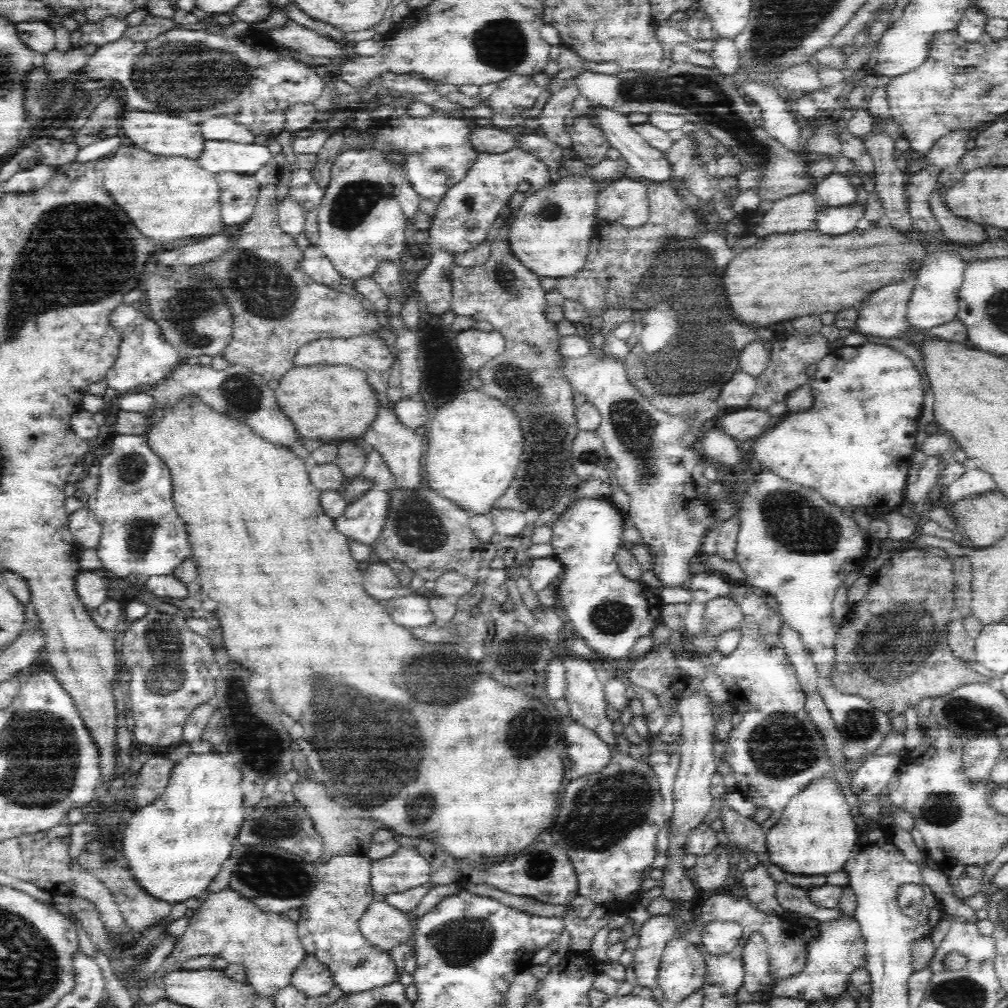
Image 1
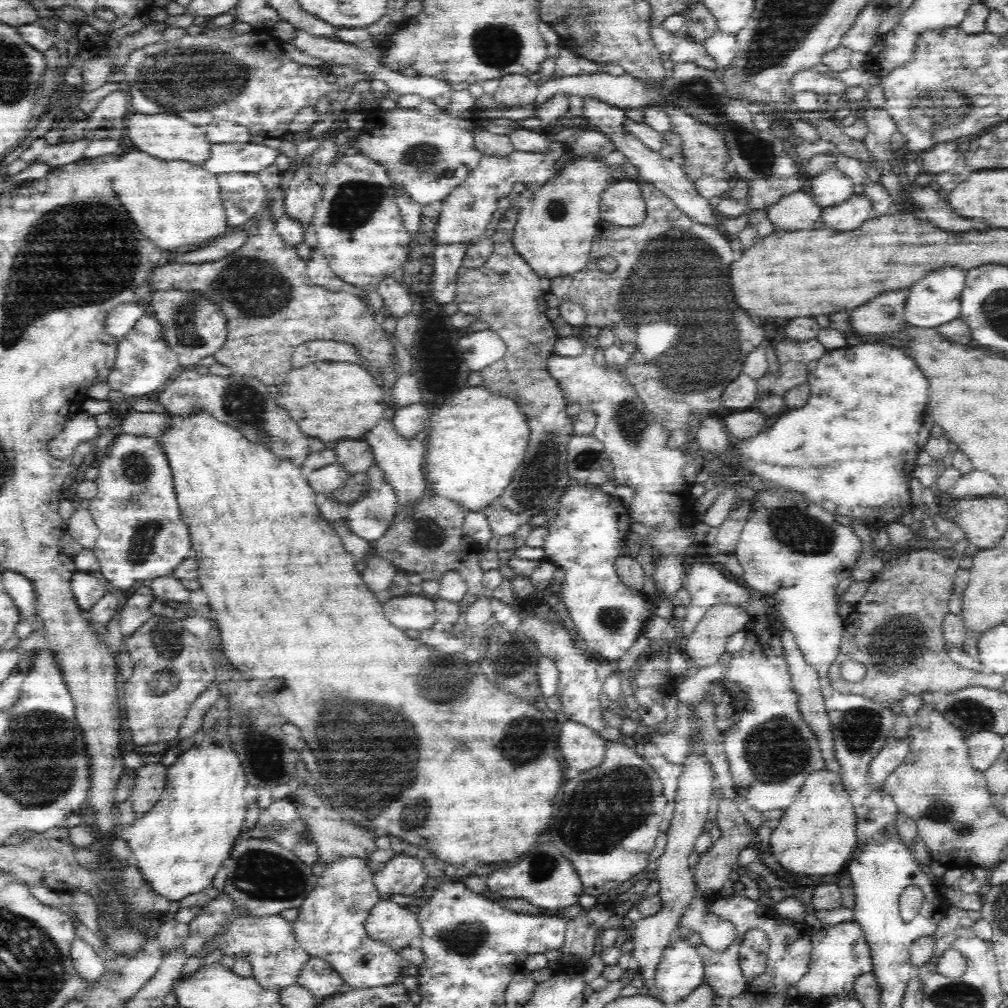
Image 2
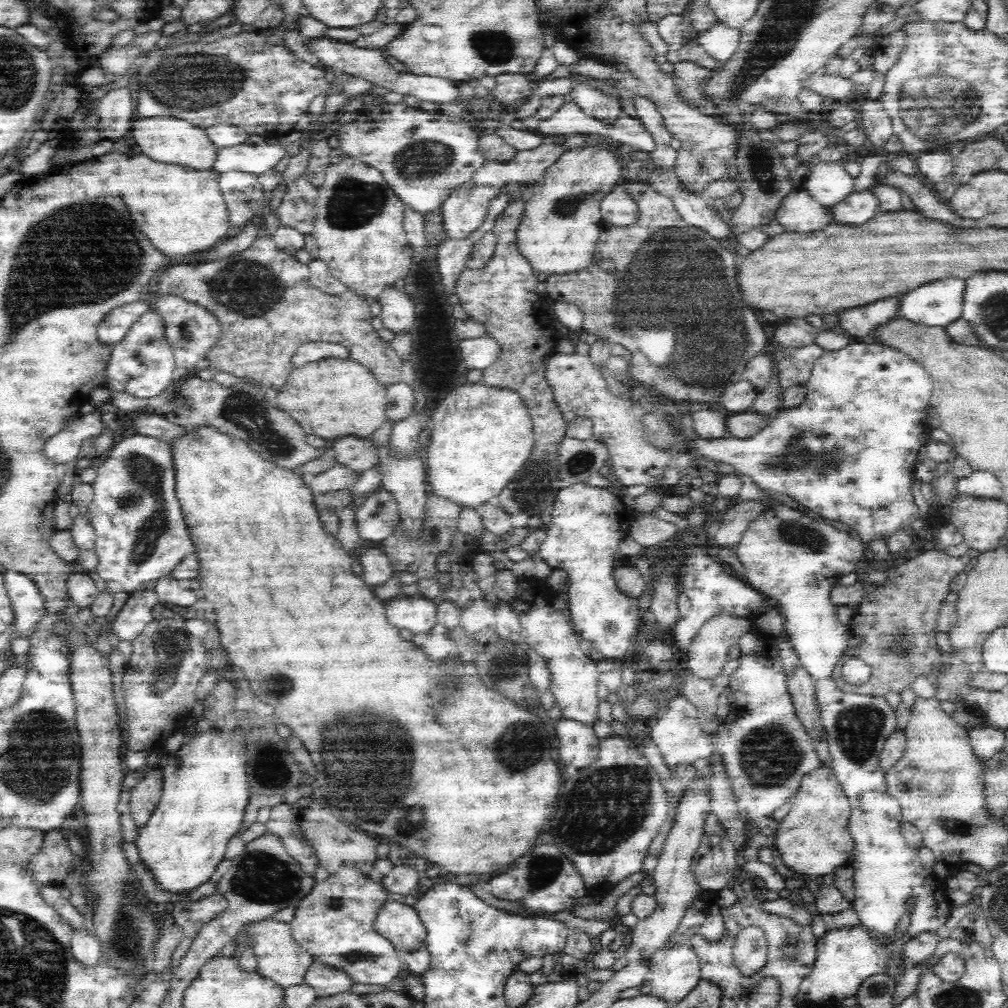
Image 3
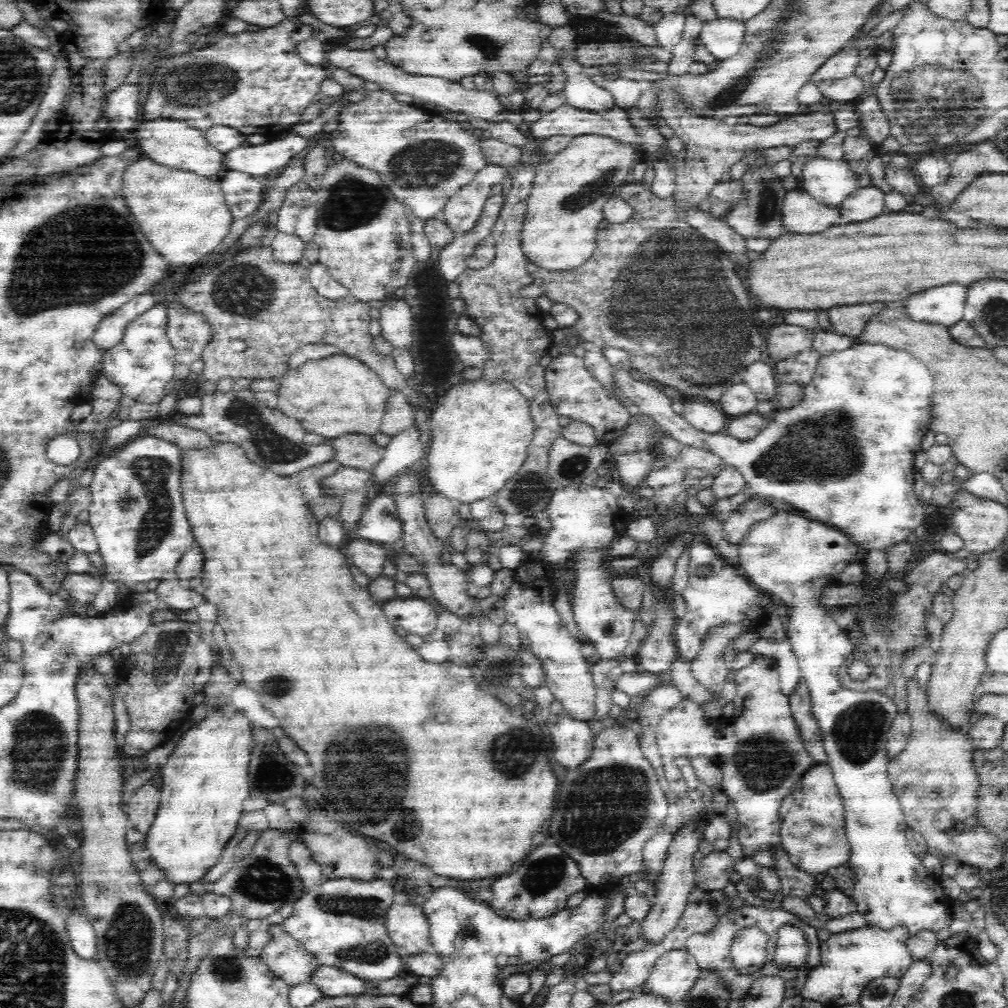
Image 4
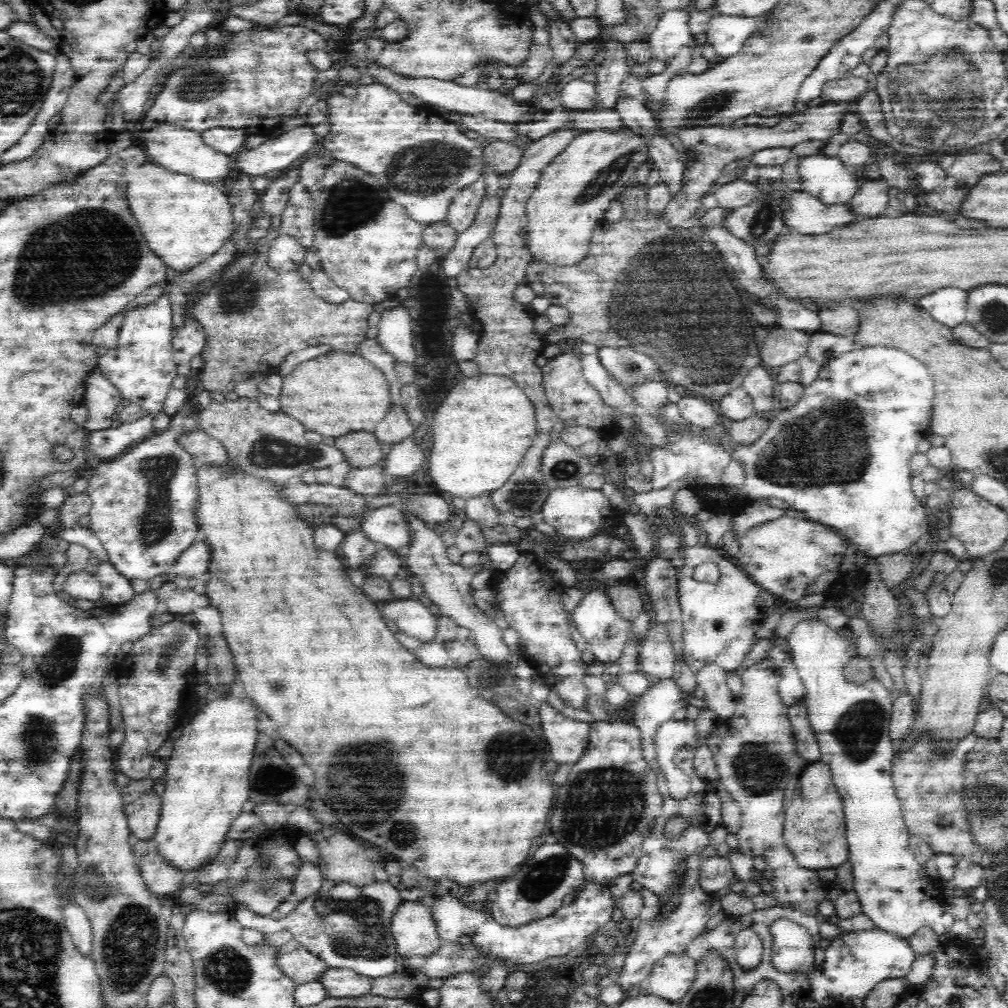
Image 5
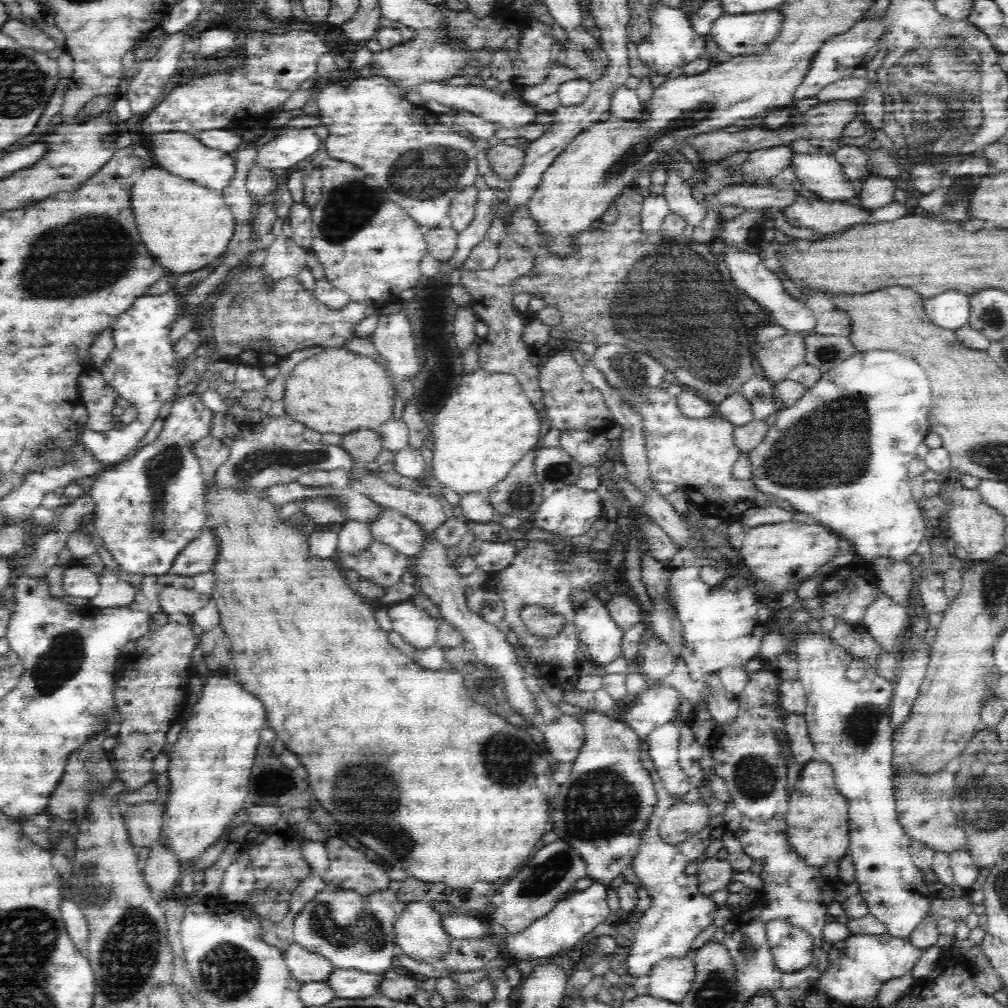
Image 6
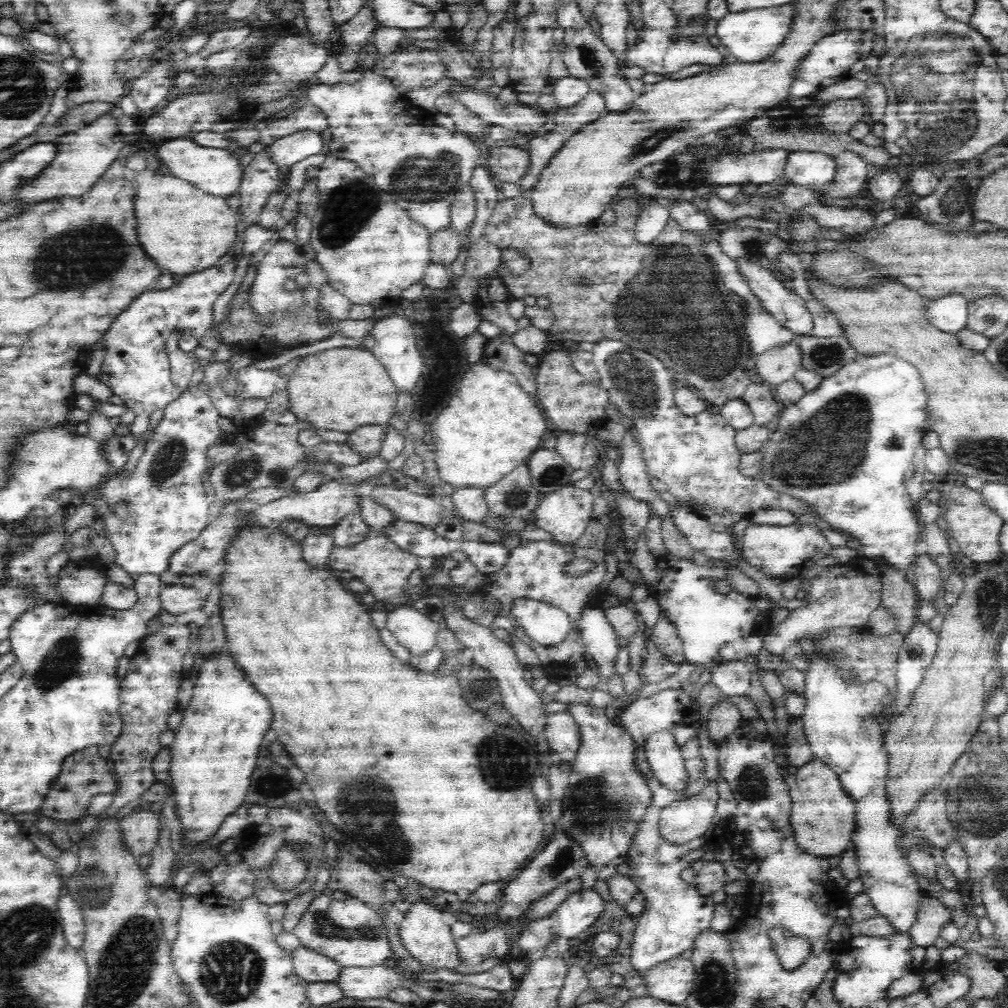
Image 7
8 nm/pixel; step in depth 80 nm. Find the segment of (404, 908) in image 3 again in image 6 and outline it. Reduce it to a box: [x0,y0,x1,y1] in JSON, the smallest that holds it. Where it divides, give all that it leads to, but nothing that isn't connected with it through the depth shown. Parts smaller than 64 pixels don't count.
[393,903,451,965]

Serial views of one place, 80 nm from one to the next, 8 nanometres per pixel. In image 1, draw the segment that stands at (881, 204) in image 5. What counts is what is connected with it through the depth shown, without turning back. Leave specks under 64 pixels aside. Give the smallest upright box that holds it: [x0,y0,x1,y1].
[816,204,865,236]

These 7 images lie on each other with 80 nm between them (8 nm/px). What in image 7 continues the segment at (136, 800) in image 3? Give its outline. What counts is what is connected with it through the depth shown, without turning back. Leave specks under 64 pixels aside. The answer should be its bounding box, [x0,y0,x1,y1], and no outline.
[119,812,161,862]

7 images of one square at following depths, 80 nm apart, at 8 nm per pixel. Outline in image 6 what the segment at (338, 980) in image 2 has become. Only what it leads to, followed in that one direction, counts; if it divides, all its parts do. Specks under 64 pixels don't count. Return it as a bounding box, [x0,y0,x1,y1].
[327,969,384,999]

